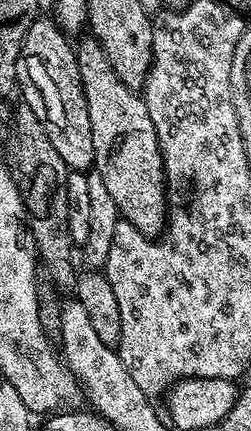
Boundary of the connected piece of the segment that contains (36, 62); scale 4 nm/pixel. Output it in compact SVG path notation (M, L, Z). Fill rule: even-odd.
M41 16L31 24L19 52L16 89L19 94L21 90L22 96L25 97L22 98L24 105L29 106L31 112L35 112L39 124L43 124L43 128L47 132L47 140L51 140L55 152L59 152L59 156L63 156L63 164L67 164L70 171L73 172L88 171L93 166L91 119L87 117L87 100L83 96L83 84L79 80L77 51L74 43L52 17Z

